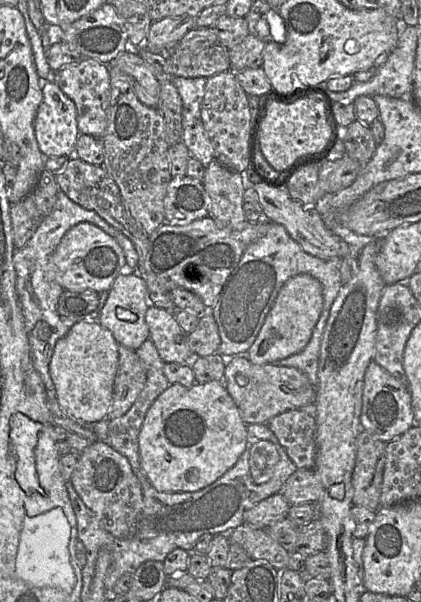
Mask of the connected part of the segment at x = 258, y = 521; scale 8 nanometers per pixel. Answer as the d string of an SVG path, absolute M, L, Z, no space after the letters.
M281 492L260 501L243 513L243 523L254 528L266 528L287 517L290 503Z

